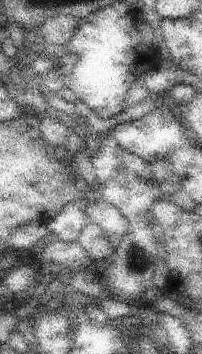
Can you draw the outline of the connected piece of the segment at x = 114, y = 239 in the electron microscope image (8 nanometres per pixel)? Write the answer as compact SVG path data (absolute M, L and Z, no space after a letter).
M103 198L95 202L90 201L85 207L85 213L89 215L90 221L97 223L103 229L105 237L109 239L109 245L117 249L129 229L125 215Z

